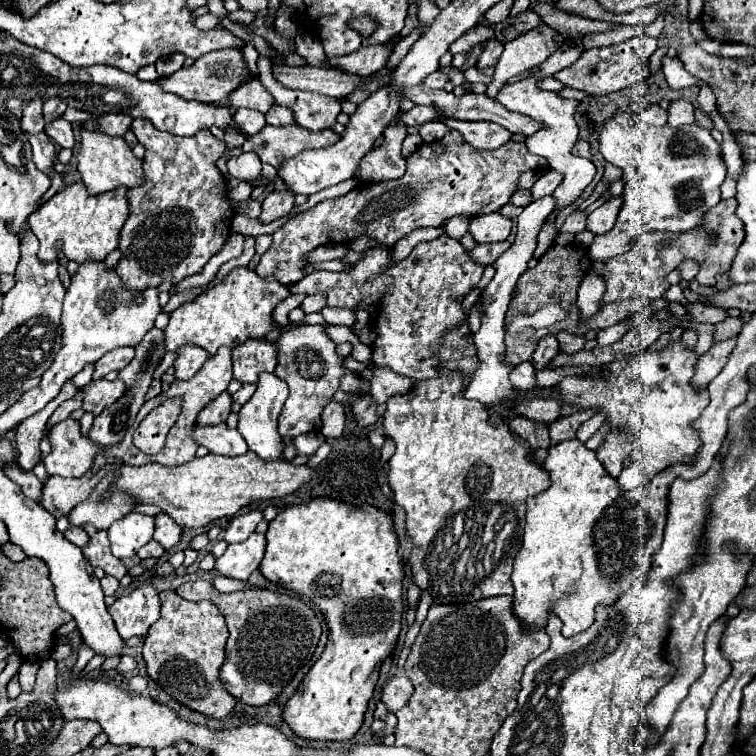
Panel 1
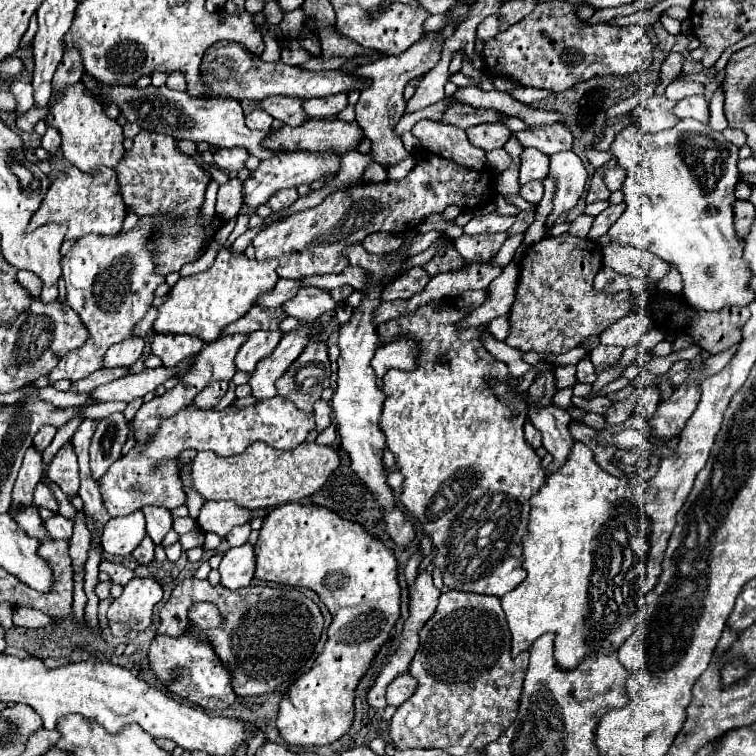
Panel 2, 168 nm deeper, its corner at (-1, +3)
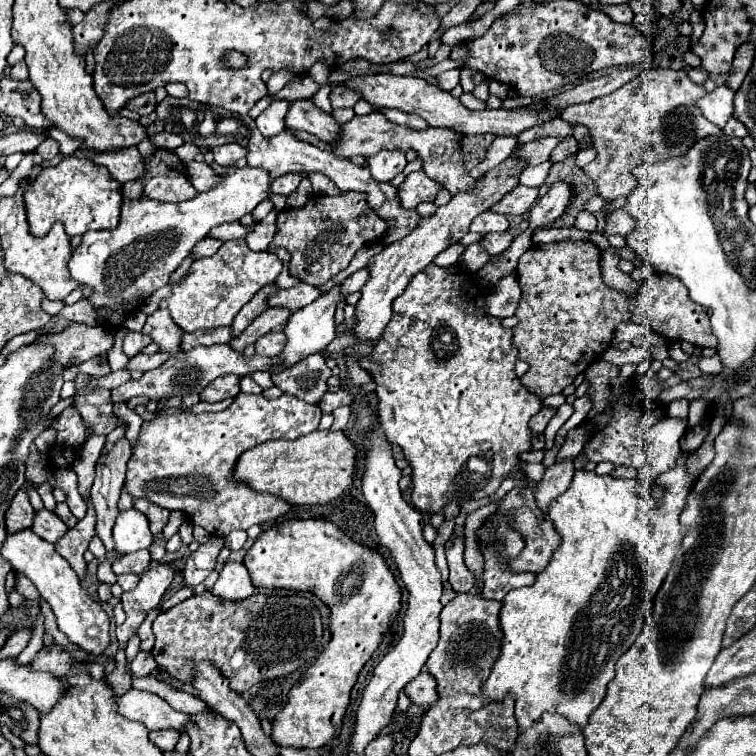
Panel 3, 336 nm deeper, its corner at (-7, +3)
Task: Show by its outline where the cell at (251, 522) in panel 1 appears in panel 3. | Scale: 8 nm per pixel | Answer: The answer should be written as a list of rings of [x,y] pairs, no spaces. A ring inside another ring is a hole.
[[[231,531],[231,533],[225,537],[225,547],[227,547],[229,551],[239,551],[245,541],[247,541],[247,533],[245,533],[245,531]]]

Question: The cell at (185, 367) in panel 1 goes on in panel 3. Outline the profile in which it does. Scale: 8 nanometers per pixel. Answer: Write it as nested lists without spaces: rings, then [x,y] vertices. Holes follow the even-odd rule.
[[[157,309],[155,313],[147,315],[143,333],[153,337],[153,341],[159,345],[159,351],[165,351],[171,355],[179,353],[179,341],[183,331],[171,321],[171,315],[167,313],[167,309]]]

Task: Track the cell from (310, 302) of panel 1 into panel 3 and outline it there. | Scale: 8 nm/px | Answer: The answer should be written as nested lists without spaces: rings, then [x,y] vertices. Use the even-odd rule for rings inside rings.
[[[299,283],[291,289],[281,289],[281,291],[275,291],[271,297],[267,297],[267,305],[271,307],[289,307],[291,311],[297,311],[309,303],[313,303],[317,297],[321,295],[321,291],[313,285],[307,285],[307,283]]]

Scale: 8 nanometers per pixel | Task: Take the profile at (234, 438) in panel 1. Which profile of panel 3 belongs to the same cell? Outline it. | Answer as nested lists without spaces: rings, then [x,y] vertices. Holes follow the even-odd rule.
[[[239,393],[231,407],[227,407],[221,413],[201,413],[195,415],[191,411],[185,411],[181,415],[161,415],[153,421],[145,421],[141,427],[139,443],[133,449],[133,455],[127,463],[127,489],[129,493],[137,497],[147,497],[149,501],[157,503],[159,507],[165,507],[169,511],[177,509],[183,511],[193,525],[203,527],[211,535],[227,537],[227,533],[235,529],[247,531],[251,525],[261,525],[267,521],[273,521],[277,517],[283,517],[287,513],[295,513],[299,507],[285,503],[283,499],[275,495],[255,493],[247,483],[233,481],[233,467],[243,451],[249,447],[255,447],[259,443],[265,443],[269,439],[297,439],[317,429],[321,419],[319,405],[311,405],[307,401],[299,401],[291,395],[281,395],[279,399],[265,399],[263,395],[247,395]]]

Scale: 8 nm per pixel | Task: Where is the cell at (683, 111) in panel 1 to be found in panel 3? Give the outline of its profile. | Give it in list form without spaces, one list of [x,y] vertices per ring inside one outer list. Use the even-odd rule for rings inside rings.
[[[721,85],[715,91],[707,93],[703,99],[699,99],[697,107],[703,111],[703,115],[711,123],[715,123],[723,129],[727,119],[733,115],[733,97],[735,97],[735,91]]]

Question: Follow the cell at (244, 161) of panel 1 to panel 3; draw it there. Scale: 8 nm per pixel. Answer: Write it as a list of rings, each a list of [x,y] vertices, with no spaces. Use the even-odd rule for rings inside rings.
[[[227,143],[227,145],[213,147],[213,155],[219,165],[227,165],[227,163],[233,163],[233,161],[245,157],[247,149],[243,149],[239,143]]]

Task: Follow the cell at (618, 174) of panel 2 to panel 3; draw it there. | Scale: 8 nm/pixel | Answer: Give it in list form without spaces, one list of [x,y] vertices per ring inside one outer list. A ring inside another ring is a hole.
[[[653,67],[607,97],[569,105],[561,113],[561,119],[573,125],[585,125],[593,135],[597,157],[583,167],[583,171],[595,181],[597,193],[607,201],[629,197],[637,185],[633,169],[649,163],[647,151],[655,151],[655,161],[661,161],[687,153],[687,149],[703,137],[723,135],[723,131],[711,125],[697,109],[697,99],[705,93],[703,85],[693,83],[685,71]]]

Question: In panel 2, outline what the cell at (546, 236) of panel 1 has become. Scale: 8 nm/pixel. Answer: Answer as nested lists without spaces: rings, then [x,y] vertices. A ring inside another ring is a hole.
[[[557,153],[551,155],[551,171],[549,175],[555,179],[555,195],[553,195],[553,209],[545,223],[545,235],[549,235],[549,229],[557,223],[557,219],[573,209],[577,201],[585,193],[585,185],[589,179],[589,173],[583,165],[583,161],[573,153]]]

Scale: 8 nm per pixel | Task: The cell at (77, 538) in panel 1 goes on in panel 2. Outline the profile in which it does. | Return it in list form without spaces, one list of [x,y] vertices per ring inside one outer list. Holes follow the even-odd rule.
[[[55,515],[55,517],[47,519],[45,527],[47,527],[51,539],[71,539],[71,535],[73,535],[73,521],[63,515]]]

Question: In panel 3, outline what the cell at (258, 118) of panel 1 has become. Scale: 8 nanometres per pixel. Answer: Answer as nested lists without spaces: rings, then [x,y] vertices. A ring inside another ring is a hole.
[[[285,99],[273,101],[273,103],[255,119],[259,131],[261,131],[265,137],[273,137],[273,135],[279,135],[281,131],[285,131],[285,115],[287,115],[287,109],[289,109],[289,101],[285,101]]]

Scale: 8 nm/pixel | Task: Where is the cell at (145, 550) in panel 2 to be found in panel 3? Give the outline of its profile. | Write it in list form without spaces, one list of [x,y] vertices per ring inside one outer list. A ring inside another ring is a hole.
[[[143,549],[143,551],[135,551],[135,553],[129,553],[121,559],[117,559],[113,563],[113,573],[115,575],[123,575],[123,573],[145,573],[147,567],[149,567],[151,559],[149,559],[149,551]]]

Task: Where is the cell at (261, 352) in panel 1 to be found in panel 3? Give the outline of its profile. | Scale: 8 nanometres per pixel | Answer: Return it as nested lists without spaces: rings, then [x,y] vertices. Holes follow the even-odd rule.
[[[279,331],[279,333],[267,333],[267,335],[263,335],[263,337],[257,339],[255,351],[263,353],[267,357],[273,357],[273,355],[279,355],[283,351],[285,343],[287,343],[287,337],[285,337],[283,331]]]

